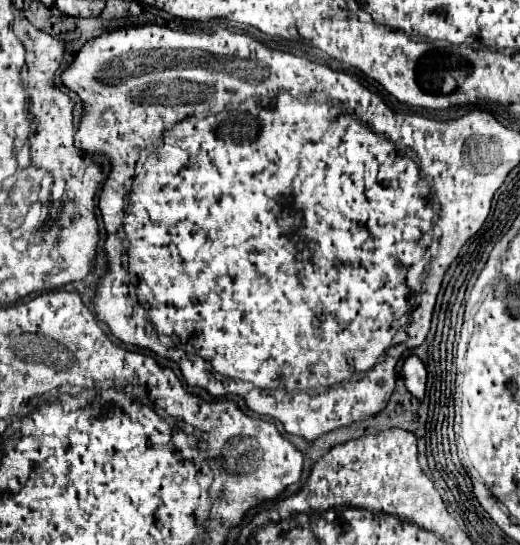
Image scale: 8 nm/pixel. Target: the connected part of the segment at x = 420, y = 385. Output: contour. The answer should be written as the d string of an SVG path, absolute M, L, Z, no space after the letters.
M416 354L406 358L402 374L404 374L404 380L406 380L406 388L418 400L422 400L424 398L424 388L426 388L426 366L422 366L422 360Z

